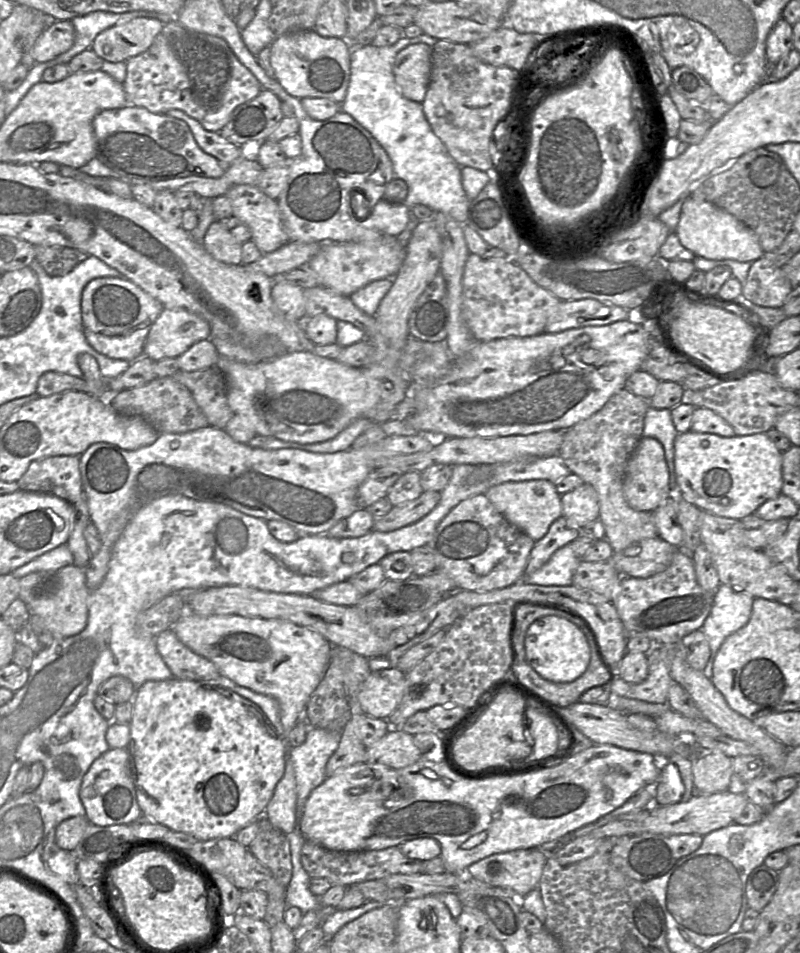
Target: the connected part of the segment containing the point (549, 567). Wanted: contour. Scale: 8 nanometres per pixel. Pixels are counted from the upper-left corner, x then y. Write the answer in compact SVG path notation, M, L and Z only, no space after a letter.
M567 544L556 550L550 559L535 572L525 575L519 580L528 584L542 586L572 585L573 574L580 561L572 544Z

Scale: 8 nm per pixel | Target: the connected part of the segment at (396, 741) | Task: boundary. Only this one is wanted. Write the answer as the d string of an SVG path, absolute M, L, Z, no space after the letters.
M391 728L385 736L366 748L367 762L383 764L393 769L401 769L422 758L414 743L414 736L401 729Z

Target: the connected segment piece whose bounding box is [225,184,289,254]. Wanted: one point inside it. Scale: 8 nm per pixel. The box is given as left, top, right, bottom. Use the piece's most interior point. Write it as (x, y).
(260, 213)

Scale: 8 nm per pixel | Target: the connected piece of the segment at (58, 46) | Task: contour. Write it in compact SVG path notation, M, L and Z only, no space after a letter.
M70 20L52 21L33 46L34 61L47 62L68 51L75 42L75 36L75 28Z

